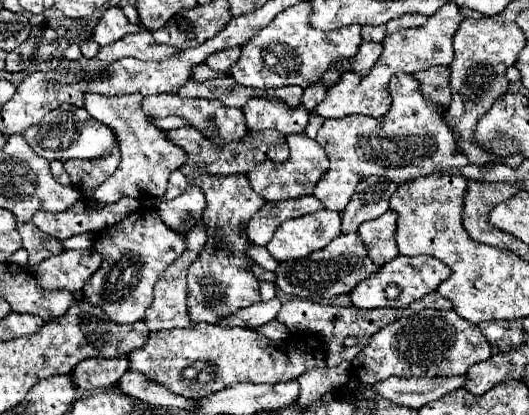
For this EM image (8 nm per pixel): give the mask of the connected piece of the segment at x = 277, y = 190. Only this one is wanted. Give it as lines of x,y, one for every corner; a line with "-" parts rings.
298,134
298,136
288,136
286,142
290,146
290,156
286,162
276,164
272,160
262,160
262,162
254,164
250,172
246,172
246,178
250,180
252,190
256,190
266,202
278,202
278,200
312,194
316,182
328,170
326,152
322,150
322,146
316,140
308,138
306,134

